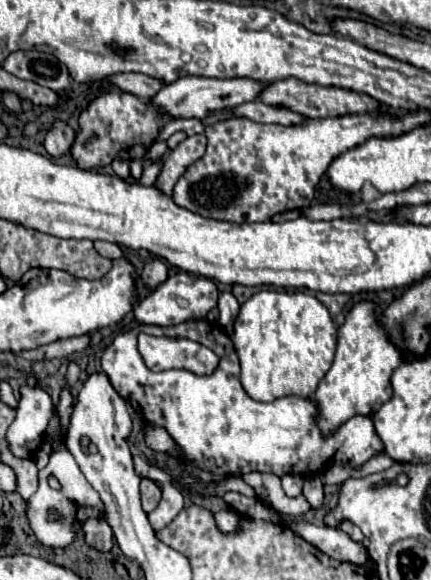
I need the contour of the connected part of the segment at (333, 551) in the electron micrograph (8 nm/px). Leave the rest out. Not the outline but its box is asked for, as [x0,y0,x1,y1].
[290,522,372,564]

